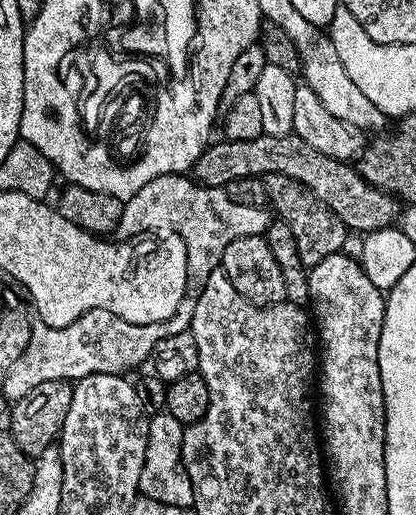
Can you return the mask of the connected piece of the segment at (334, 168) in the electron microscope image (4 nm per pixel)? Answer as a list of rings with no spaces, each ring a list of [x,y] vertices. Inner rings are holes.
[[[263,133],[247,141],[215,140],[205,151],[192,170],[192,176],[200,185],[225,187],[232,179],[245,177],[267,177],[269,173],[288,175],[316,195],[344,224],[347,230],[365,235],[377,229],[389,229],[399,220],[400,201],[393,193],[385,193],[361,177],[353,164],[337,161],[321,151],[316,151],[304,139],[293,133],[277,137]]]

